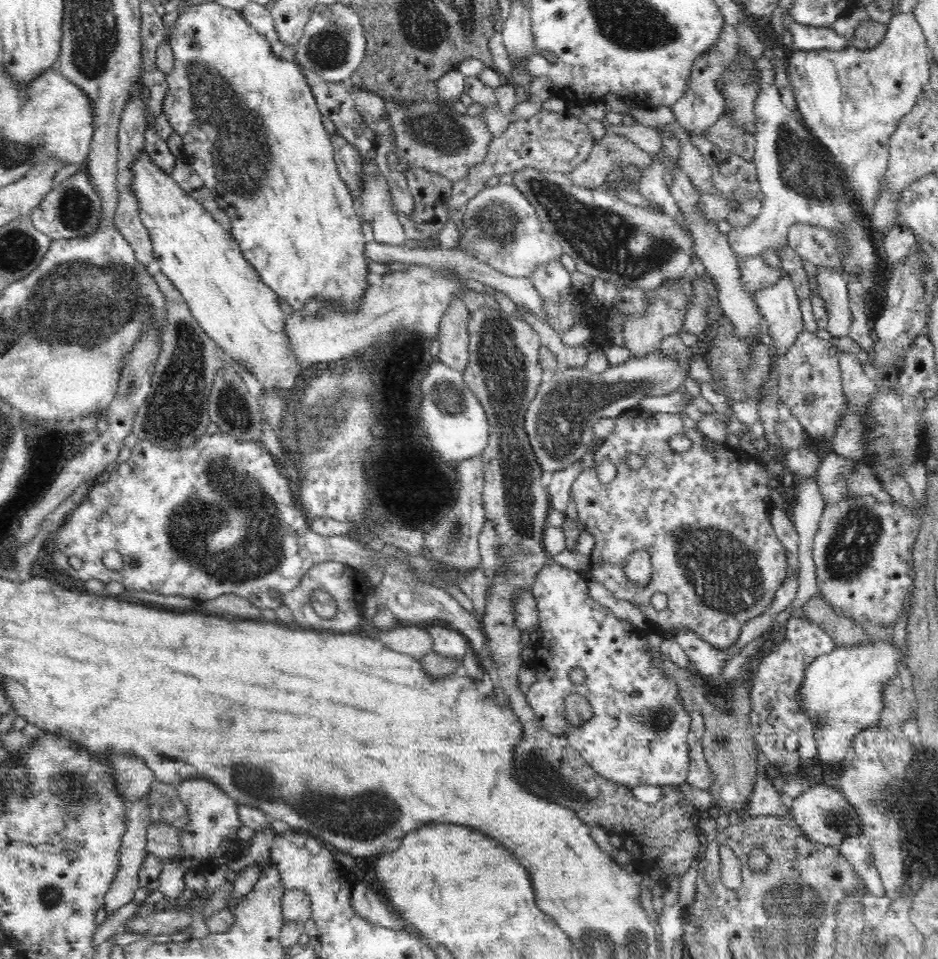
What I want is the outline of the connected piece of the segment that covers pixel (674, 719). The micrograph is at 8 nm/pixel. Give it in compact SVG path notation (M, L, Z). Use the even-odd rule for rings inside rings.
M552 556L546 561L543 569L536 575L536 582L532 586L532 592L536 602L538 604L538 619L540 619L540 628L542 631L542 637L540 641L533 645L535 658L528 664L535 670L536 680L532 683L532 686L527 688L527 701L538 719L540 725L546 726L551 731L565 732L567 738L567 744L570 744L572 748L578 750L581 757L600 775L606 780L611 780L614 784L624 785L630 788L634 786L642 785L679 785L687 782L687 774L689 771L689 746L687 743L687 736L690 731L691 717L689 710L682 705L680 697L678 697L678 681L674 677L670 677L666 671L658 667L658 663L655 659L664 659L665 657L660 652L652 650L650 644L648 644L648 636L655 632L655 628L647 624L647 627L640 629L634 627L630 622L626 620L619 620L618 616L615 616L608 608L601 606L598 602L592 601L589 596L588 583L580 576L580 572L573 569L566 568L556 563ZM574 668L582 668L584 670L585 680L582 684L575 684L570 679L570 672ZM576 692L580 696L584 696L586 700L591 704L594 716L592 719L584 723L583 726L573 727L565 725L565 718L562 716L562 703L566 700L567 696Z

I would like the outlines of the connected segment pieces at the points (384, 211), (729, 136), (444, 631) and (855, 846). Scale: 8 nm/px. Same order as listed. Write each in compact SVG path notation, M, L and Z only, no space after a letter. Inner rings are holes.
M376 148L364 156L359 208L362 218L373 230L372 239L391 246L405 245L404 228L392 206L393 197L387 179L381 174L376 160Z
M722 114L722 117L707 131L706 140L720 146L722 150L738 154L746 161L754 161L755 137L748 135L738 125L734 125L732 115Z
M435 623L425 625L434 641L434 653L448 659L462 661L468 650L468 641L457 630Z
M859 836L844 838L838 847L839 852L852 864L853 870L864 881L872 895L882 898L885 896L885 887L873 862L870 848L862 846L858 838Z

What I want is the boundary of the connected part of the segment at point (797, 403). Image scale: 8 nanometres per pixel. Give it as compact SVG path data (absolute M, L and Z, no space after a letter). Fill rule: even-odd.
M800 332L796 342L786 350L779 370L779 397L782 404L790 408L791 414L798 417L813 442L825 440L829 444L848 408L838 349L816 333ZM810 395L814 395L814 402L807 400Z

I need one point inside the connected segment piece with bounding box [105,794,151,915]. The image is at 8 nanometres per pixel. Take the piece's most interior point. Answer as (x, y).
(133, 844)

